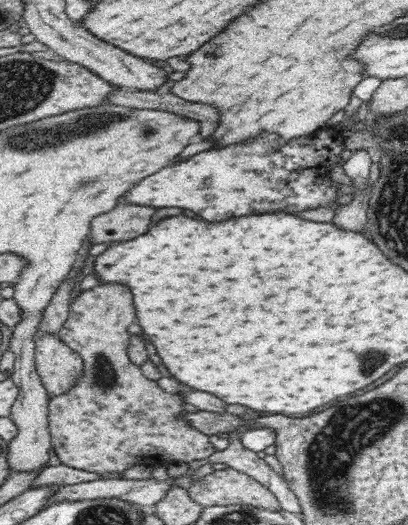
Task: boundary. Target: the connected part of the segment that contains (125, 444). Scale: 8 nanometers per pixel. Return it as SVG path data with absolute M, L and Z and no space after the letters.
M101 282L94 288L82 290L72 301L68 319L58 333L59 338L83 359L84 371L70 392L49 397L47 416L52 431L51 447L62 464L100 474L102 478L122 478L123 471L133 465L156 468L174 462L200 461L217 451L205 433L183 419L187 411L182 408L180 395L164 393L156 381L146 379L141 368L132 363L127 354L130 334L126 333L130 319L136 319L130 289L120 283Z

